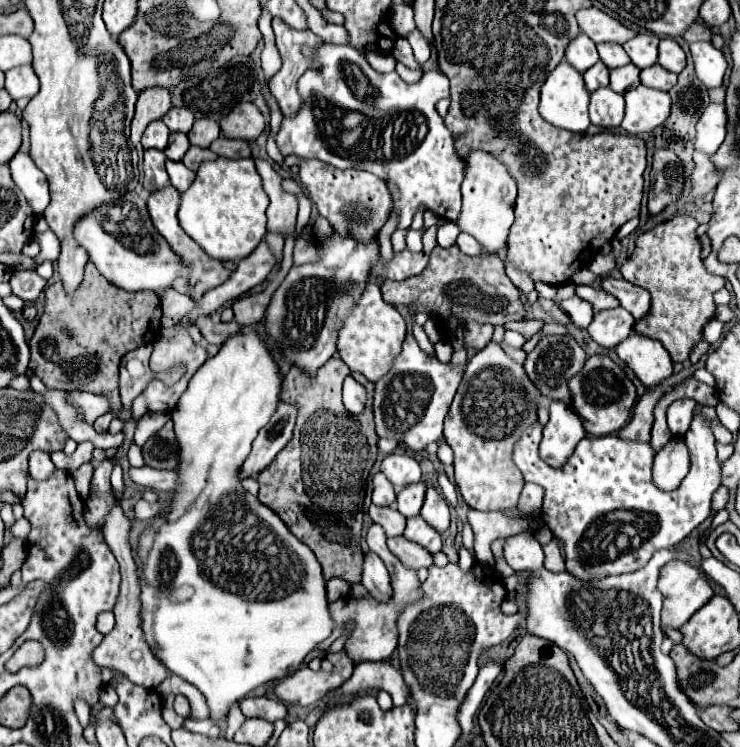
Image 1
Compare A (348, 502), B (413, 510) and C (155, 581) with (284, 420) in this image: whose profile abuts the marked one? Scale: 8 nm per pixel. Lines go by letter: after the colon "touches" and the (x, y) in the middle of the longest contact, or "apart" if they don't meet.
A: touches (290, 439)
B: apart
C: touches (255, 438)

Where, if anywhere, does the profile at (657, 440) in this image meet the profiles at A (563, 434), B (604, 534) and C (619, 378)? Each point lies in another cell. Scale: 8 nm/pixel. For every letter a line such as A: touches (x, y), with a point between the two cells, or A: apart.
A: apart
B: touches (651, 447)
C: apart

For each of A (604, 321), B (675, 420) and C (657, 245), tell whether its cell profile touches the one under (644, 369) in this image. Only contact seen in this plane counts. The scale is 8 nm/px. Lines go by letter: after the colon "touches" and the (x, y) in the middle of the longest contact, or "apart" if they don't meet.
A: touches (623, 340)
B: apart
C: touches (656, 340)

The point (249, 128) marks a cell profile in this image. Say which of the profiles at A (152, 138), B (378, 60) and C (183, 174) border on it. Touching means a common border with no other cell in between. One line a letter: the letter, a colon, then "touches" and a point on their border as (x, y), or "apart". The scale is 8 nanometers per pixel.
A: apart
B: apart
C: apart

